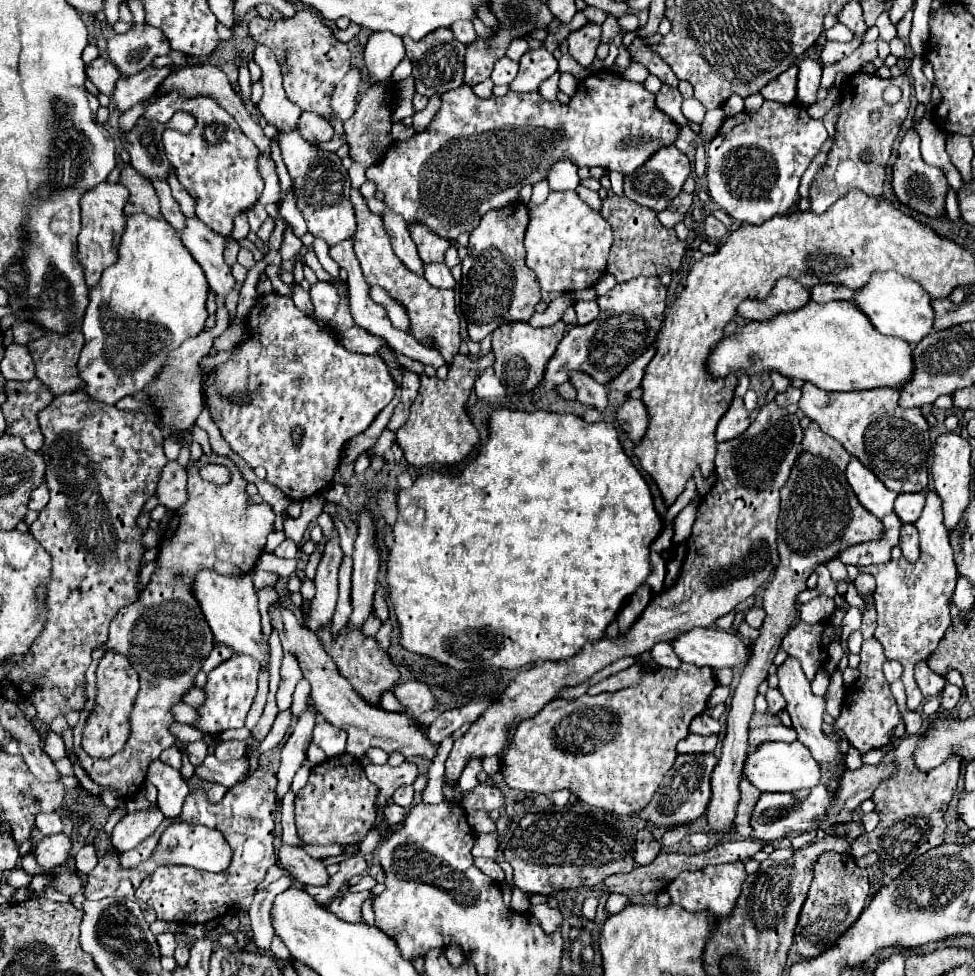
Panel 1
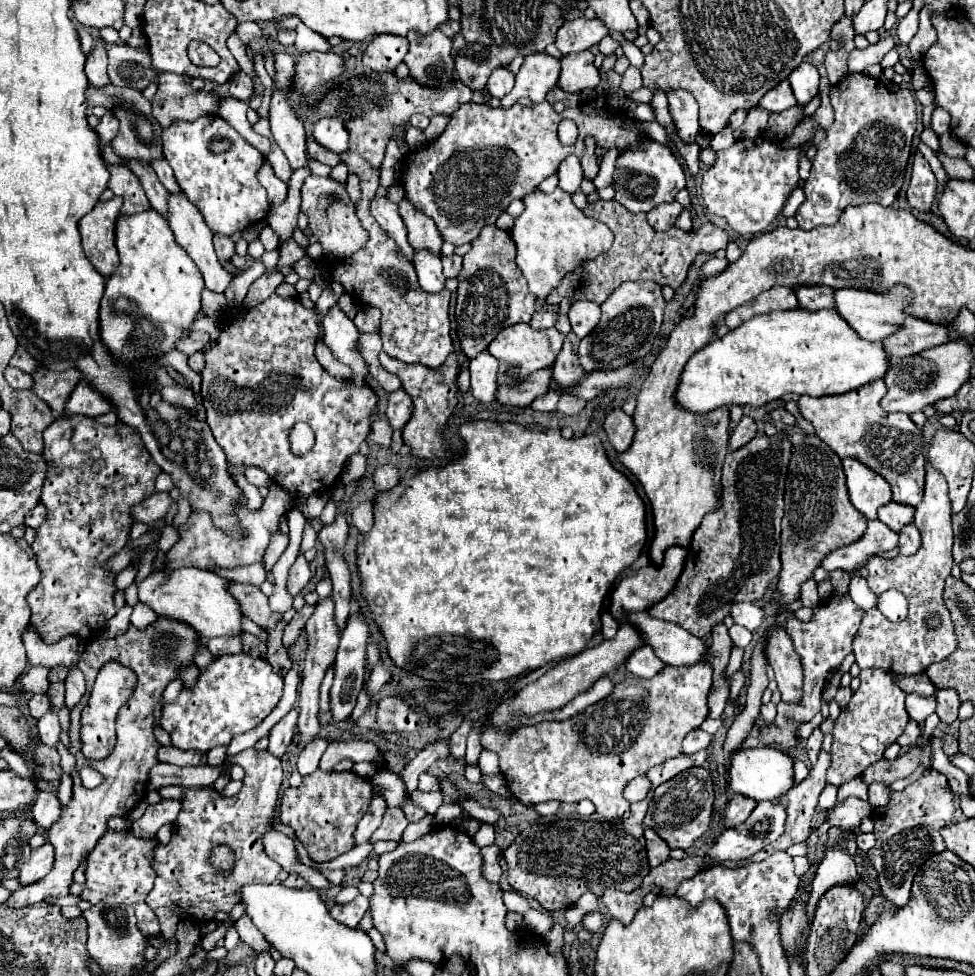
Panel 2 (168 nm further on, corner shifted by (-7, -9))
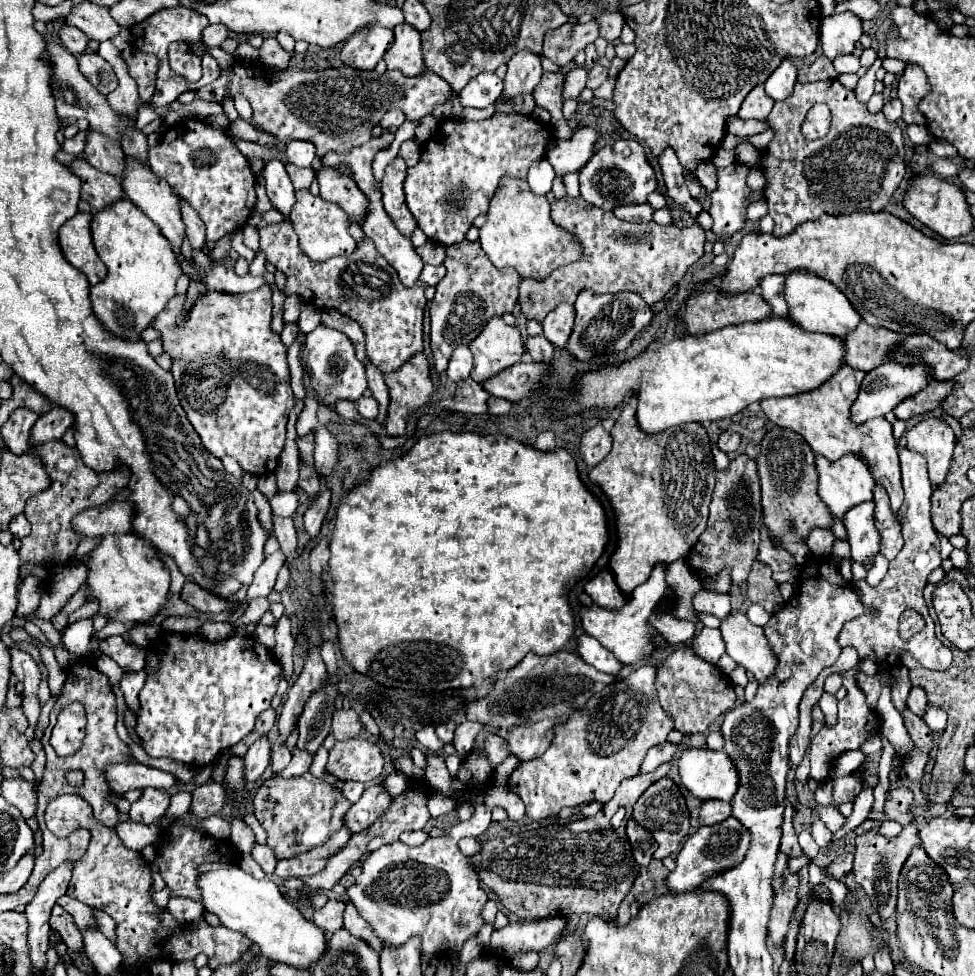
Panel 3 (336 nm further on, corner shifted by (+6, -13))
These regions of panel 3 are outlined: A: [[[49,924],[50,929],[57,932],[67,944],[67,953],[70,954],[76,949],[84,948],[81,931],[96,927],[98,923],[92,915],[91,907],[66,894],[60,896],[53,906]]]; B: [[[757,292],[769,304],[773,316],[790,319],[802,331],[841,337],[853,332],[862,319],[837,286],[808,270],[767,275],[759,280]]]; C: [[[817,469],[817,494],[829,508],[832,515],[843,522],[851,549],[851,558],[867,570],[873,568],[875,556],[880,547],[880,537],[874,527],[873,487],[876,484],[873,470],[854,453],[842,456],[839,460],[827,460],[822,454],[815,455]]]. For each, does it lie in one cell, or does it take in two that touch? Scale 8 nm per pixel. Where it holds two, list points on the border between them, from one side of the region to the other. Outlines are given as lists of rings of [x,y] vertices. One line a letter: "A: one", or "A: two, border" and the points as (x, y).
A: two, border (56, 904), (60, 905), (72, 916), (74, 923), (80, 931)
B: two, border (784, 275), (782, 294), (788, 318)
C: two, border (871, 501), (867, 500), (854, 504), (841, 517), (842, 520)

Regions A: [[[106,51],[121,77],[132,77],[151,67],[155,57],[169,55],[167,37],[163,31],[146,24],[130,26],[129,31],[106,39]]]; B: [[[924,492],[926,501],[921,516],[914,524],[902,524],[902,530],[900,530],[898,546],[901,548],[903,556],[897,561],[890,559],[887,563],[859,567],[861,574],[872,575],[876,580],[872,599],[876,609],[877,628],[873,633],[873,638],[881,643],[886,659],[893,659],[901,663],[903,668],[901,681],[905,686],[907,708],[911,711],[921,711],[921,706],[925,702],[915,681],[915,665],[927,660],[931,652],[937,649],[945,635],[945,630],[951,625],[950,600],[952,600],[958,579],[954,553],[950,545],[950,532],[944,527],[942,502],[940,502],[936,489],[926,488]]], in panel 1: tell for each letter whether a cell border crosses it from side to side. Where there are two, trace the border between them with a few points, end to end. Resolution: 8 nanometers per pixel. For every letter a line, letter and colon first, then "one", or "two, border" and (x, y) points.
A: one
B: two, border (914, 523), (918, 535), (918, 557), (914, 561), (903, 557)

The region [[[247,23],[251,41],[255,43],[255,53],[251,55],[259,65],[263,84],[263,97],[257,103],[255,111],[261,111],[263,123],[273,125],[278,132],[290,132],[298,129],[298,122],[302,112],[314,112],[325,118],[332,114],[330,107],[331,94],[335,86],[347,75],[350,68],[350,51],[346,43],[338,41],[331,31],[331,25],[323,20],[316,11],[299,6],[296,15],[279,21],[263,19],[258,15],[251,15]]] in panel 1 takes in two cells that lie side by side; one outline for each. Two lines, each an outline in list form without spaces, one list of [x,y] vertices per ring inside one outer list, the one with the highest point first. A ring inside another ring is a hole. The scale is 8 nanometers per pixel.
[[[299,6],[296,15],[279,21],[263,19],[251,15],[247,23],[251,41],[271,49],[282,71],[282,85],[287,98],[302,109],[314,112],[325,118],[332,114],[331,94],[335,86],[347,75],[350,68],[350,51],[346,43],[338,41],[331,31],[331,25],[323,20],[316,11]]]
[[[255,44],[255,53],[251,55],[259,65],[263,84],[263,97],[257,103],[255,111],[261,111],[263,123],[273,125],[278,132],[290,132],[298,129],[302,109],[292,103],[282,85],[282,71],[275,54],[263,44]]]

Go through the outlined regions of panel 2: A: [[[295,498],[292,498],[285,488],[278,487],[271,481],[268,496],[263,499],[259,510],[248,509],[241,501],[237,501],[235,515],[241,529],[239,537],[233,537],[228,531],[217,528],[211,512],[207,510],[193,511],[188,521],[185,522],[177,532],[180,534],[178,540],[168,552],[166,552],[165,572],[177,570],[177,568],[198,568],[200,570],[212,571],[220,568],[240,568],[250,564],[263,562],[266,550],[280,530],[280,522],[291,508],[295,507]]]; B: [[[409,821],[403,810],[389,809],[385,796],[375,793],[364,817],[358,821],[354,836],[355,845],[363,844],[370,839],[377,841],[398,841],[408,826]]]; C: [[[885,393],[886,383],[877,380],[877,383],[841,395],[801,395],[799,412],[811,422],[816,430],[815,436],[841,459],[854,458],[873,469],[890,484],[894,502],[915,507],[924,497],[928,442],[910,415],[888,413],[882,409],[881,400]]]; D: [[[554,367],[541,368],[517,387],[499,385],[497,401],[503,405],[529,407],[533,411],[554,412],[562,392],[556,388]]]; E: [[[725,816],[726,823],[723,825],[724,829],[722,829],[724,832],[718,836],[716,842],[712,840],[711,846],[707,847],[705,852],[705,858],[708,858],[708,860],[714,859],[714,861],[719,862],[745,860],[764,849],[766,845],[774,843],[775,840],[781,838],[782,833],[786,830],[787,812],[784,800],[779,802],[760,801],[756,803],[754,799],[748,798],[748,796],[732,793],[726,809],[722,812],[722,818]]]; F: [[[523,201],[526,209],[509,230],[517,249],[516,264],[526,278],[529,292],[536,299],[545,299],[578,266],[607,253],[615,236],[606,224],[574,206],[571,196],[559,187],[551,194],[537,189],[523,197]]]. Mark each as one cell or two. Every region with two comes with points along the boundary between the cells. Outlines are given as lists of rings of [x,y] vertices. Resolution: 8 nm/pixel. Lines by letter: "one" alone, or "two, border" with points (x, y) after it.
A: one
B: two, border (388, 808), (383, 815), (381, 823), (371, 834), (370, 838)
C: one
D: two, border (555, 388), (540, 395), (530, 407)
E: two, border (757, 803), (743, 822), (732, 828), (724, 828)
F: one

